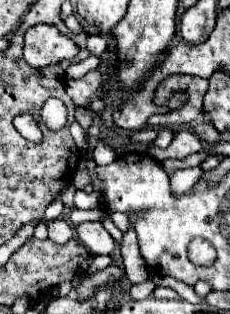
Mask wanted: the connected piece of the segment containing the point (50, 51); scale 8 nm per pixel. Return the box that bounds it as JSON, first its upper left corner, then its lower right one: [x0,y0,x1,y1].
[23,25,79,67]

